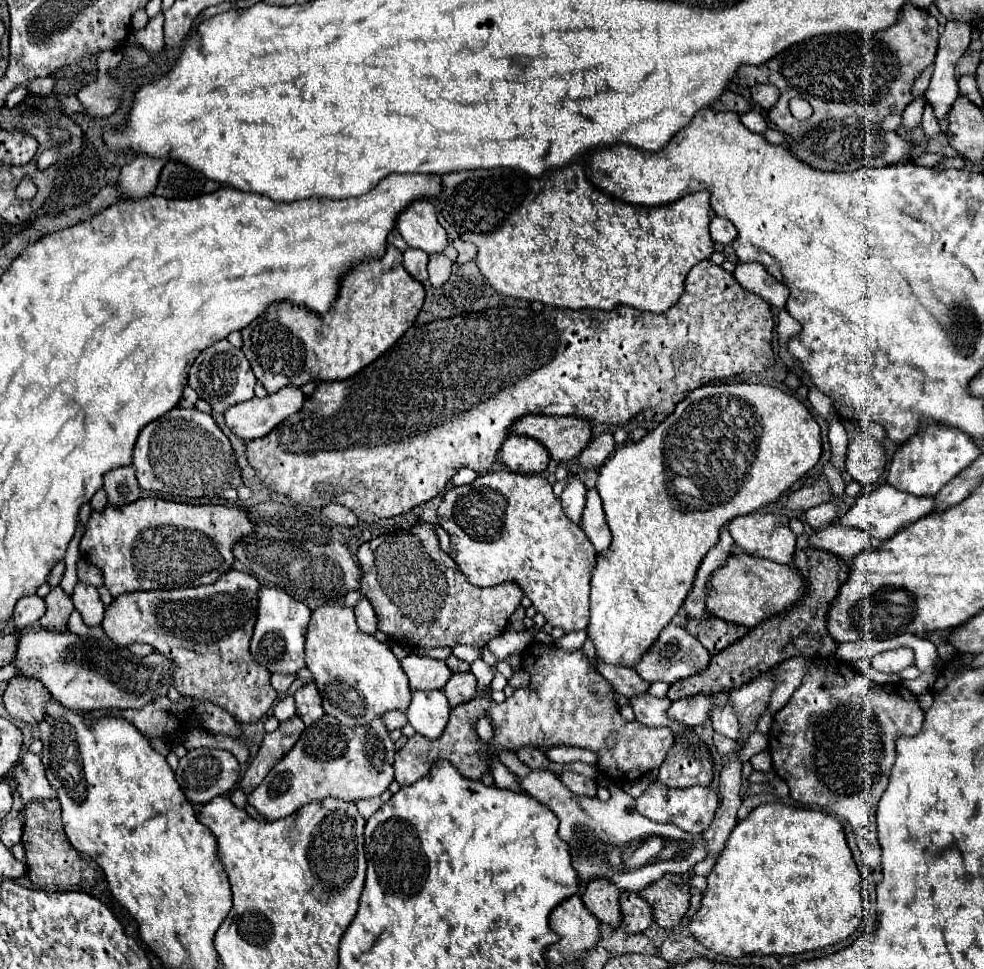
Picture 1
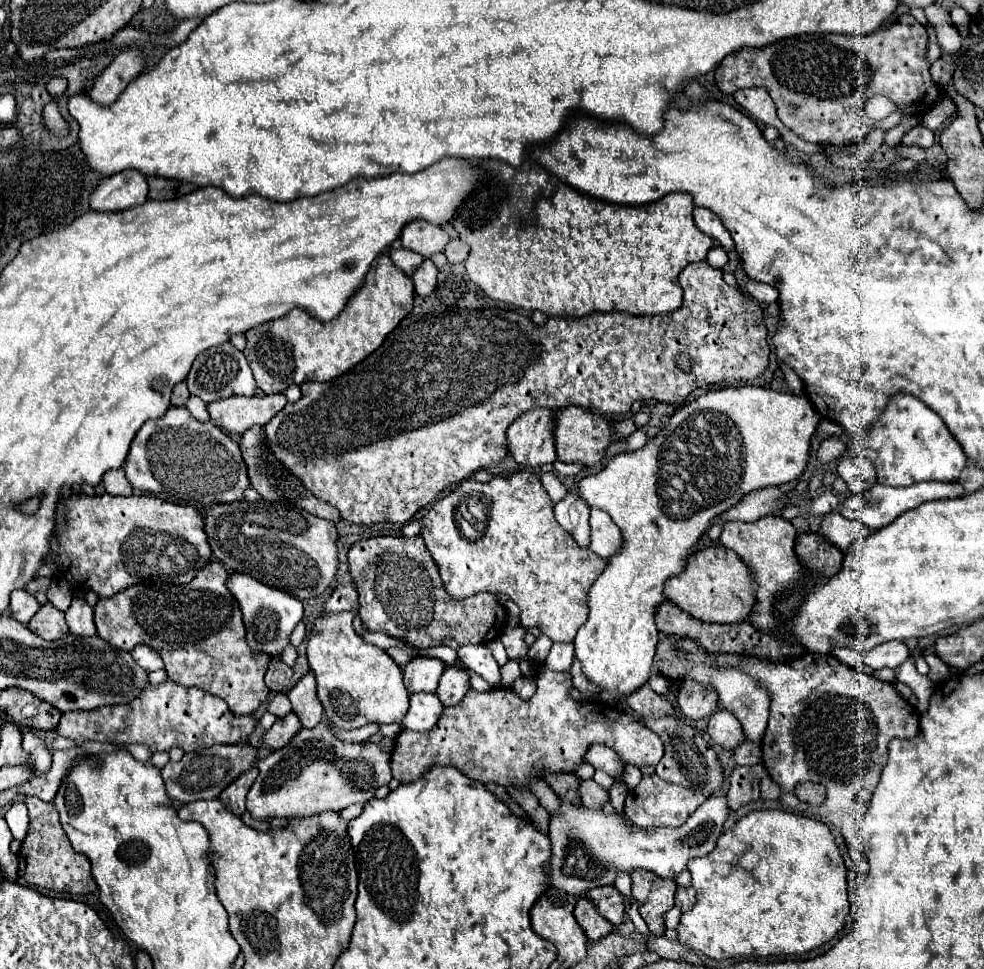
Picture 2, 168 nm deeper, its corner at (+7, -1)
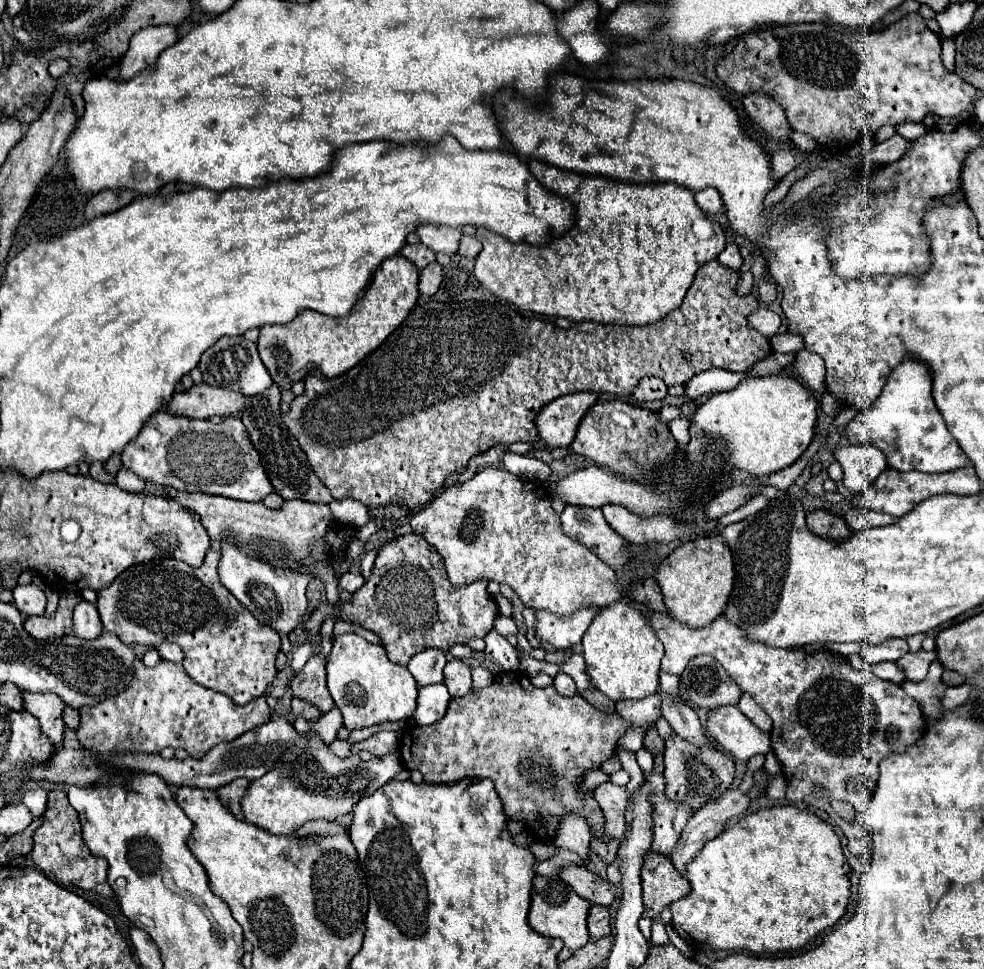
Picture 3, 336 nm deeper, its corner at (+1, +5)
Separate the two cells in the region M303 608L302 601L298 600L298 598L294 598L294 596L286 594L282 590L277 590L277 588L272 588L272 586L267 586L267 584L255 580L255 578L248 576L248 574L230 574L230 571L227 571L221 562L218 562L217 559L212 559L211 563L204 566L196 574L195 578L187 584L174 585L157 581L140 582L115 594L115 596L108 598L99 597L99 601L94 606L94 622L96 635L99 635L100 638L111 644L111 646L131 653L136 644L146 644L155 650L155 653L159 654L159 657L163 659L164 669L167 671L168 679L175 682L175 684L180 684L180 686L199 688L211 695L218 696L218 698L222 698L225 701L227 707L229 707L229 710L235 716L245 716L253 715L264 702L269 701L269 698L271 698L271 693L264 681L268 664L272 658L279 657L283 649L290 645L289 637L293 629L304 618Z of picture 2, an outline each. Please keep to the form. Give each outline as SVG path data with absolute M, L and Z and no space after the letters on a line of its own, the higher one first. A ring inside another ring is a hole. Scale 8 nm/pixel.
M212 559L187 584L157 581L140 582L108 598L100 598L94 606L96 635L123 651L133 651L136 644L146 644L163 659L168 679L180 686L195 687L222 698L235 716L253 715L271 698L264 677L272 657L253 651L246 642L246 628L241 607L228 587L230 571Z
M243 573L230 574L228 587L241 607L247 645L255 652L265 653L272 658L279 657L283 649L290 645L289 637L293 629L304 618L302 601Z

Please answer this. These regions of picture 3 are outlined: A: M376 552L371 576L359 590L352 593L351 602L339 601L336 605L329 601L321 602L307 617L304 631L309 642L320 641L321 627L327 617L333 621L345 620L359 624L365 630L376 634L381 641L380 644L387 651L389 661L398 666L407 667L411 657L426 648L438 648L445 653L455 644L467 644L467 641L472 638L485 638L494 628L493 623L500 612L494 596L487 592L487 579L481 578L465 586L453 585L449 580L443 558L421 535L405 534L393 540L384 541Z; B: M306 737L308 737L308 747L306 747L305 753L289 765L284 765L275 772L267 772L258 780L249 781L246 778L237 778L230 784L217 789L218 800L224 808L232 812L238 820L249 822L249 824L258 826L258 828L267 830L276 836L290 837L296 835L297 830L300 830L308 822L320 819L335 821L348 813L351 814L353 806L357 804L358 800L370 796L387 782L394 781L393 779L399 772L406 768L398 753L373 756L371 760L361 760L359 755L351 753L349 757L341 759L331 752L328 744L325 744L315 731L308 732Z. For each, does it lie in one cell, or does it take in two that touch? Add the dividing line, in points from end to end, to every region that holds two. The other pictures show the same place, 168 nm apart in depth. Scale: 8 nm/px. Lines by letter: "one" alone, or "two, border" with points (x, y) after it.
A: one
B: two, border (249, 781), (246, 791), (239, 801), (244, 820)

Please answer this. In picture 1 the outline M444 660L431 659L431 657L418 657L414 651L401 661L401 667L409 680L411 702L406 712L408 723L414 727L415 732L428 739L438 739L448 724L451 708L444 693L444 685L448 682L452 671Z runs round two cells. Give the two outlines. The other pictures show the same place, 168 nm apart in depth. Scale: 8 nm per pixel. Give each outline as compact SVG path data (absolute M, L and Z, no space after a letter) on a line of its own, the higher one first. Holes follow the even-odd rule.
M414 651L401 661L401 667L409 680L409 689L414 691L443 690L452 671L444 660L418 657Z
M444 690L414 691L405 712L416 733L434 740L446 728L451 708Z

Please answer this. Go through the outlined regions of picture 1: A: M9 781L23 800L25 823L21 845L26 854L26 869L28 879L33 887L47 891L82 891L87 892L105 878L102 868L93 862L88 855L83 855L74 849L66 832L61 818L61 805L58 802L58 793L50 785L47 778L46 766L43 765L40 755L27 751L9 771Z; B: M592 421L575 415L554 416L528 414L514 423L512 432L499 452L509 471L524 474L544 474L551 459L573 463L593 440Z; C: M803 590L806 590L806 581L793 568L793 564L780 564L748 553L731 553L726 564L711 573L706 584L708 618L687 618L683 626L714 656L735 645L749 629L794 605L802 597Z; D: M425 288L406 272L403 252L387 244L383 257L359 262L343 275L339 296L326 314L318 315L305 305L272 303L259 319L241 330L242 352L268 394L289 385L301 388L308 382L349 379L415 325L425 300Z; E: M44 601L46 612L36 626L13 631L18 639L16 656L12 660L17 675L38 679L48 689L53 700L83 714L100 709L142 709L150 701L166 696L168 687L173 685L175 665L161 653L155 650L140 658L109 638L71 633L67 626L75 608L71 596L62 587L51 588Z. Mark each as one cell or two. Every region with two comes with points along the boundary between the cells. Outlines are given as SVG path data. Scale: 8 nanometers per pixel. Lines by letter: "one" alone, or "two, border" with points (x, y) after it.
A: two, border (56, 798), (34, 800), (24, 805)
B: two, border (511, 434), (524, 434), (535, 438), (548, 451), (551, 458)
C: two, border (709, 616), (713, 615), (729, 622), (742, 624), (748, 630)
D: one
E: two, border (38, 623), (43, 628), (54, 631), (61, 632), (67, 630)

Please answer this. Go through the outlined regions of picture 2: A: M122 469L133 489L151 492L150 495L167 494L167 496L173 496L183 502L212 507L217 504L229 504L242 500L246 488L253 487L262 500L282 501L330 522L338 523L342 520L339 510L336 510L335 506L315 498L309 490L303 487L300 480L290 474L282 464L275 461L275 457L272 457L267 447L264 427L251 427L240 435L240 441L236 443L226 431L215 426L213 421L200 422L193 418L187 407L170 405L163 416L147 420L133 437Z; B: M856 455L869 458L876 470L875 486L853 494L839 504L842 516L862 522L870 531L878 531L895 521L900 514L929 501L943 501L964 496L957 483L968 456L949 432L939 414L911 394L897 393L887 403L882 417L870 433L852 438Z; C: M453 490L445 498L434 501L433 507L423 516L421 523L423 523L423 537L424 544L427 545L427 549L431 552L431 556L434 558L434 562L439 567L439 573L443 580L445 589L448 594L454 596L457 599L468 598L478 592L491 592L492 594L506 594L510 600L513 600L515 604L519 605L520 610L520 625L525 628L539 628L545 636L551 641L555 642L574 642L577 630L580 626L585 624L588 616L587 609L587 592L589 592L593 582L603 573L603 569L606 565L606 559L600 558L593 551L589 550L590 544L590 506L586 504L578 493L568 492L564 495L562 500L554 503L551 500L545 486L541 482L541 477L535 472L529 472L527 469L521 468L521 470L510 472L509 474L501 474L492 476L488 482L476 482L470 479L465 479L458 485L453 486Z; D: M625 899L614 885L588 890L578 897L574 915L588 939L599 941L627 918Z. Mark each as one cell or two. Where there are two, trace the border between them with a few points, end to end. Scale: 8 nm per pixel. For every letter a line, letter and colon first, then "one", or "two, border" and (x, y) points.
A: two, border (238, 443), (245, 465), (250, 486)
B: two, border (955, 481), (920, 481), (905, 487), (885, 485), (877, 482)
C: two, border (554, 503), (553, 514), (556, 521), (580, 546), (587, 548)
D: two, border (583, 896), (590, 899), (595, 904), (596, 909), (613, 926)

